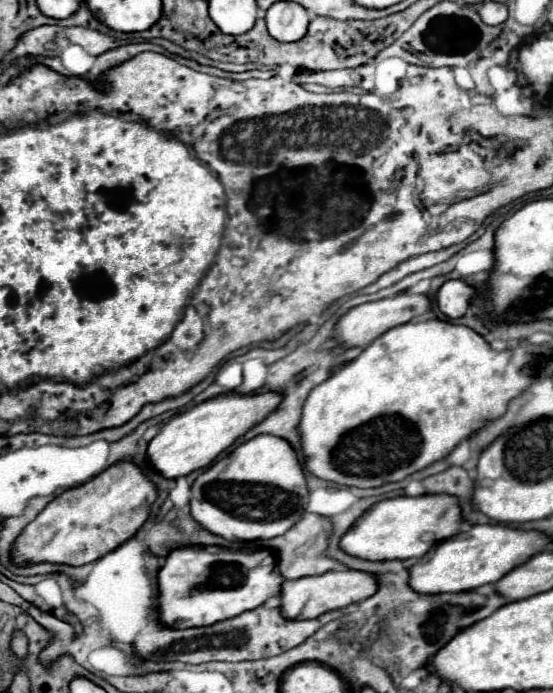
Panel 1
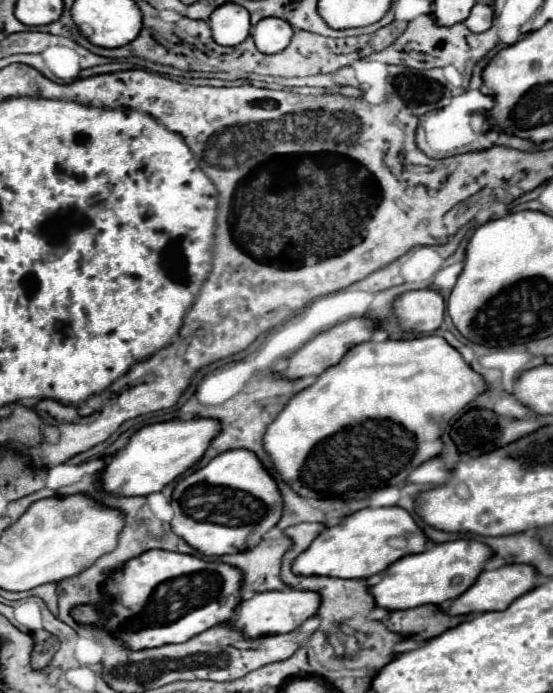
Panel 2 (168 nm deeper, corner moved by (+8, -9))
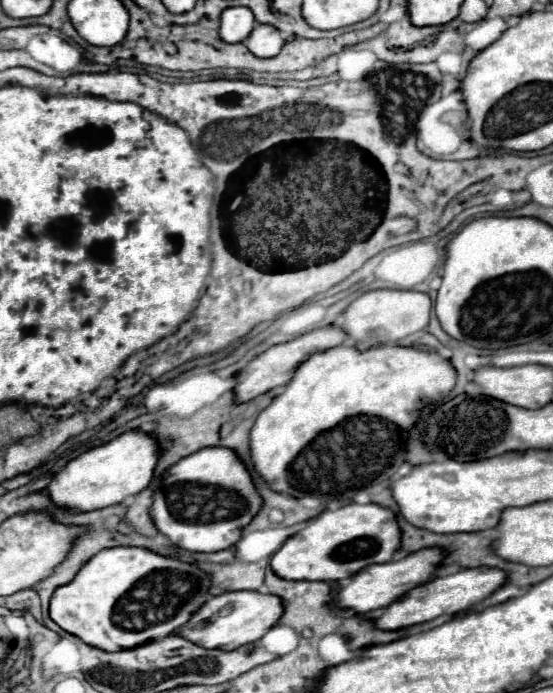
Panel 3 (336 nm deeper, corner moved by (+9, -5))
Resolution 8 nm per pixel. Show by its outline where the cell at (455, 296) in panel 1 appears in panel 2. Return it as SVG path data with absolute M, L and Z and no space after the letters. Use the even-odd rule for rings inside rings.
M434 289L408 291L396 299L394 309L406 331L432 333L444 323L446 301Z

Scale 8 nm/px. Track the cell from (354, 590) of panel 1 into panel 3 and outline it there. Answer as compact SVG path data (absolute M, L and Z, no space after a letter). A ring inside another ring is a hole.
M233 591L233 593L221 593L205 601L193 617L181 629L175 631L175 635L185 637L187 641L193 641L195 645L201 645L205 649L221 649L221 651L233 651L241 645L253 643L259 637L263 637L283 615L283 603L279 597L269 593L257 593L257 591Z

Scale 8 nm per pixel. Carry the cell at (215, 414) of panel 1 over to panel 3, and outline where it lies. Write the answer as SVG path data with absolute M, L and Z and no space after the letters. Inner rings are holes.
M127 431L115 437L113 441L93 447L75 457L73 461L69 461L61 471L57 471L51 477L49 485L45 487L45 493L57 507L69 513L103 509L121 503L123 499L147 489L147 485L153 479L157 457L159 457L159 445L151 435L141 431Z

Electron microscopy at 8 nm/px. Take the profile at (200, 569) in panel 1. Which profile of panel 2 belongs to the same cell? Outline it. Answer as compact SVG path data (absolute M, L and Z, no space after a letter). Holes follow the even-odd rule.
M152 549L142 553L136 559L130 559L122 571L110 575L106 581L106 591L114 597L110 605L110 613L104 615L100 609L82 605L72 611L72 617L78 623L92 623L98 625L104 617L106 619L106 629L110 635L122 639L130 649L148 649L148 647L160 647L166 643L184 643L194 635L204 633L206 629L220 625L230 617L234 611L234 605L238 605L238 585L242 585L242 573L234 569L232 565L220 563L220 561L204 561L194 555L184 555L184 553L172 553L172 551L162 551L162 549Z

